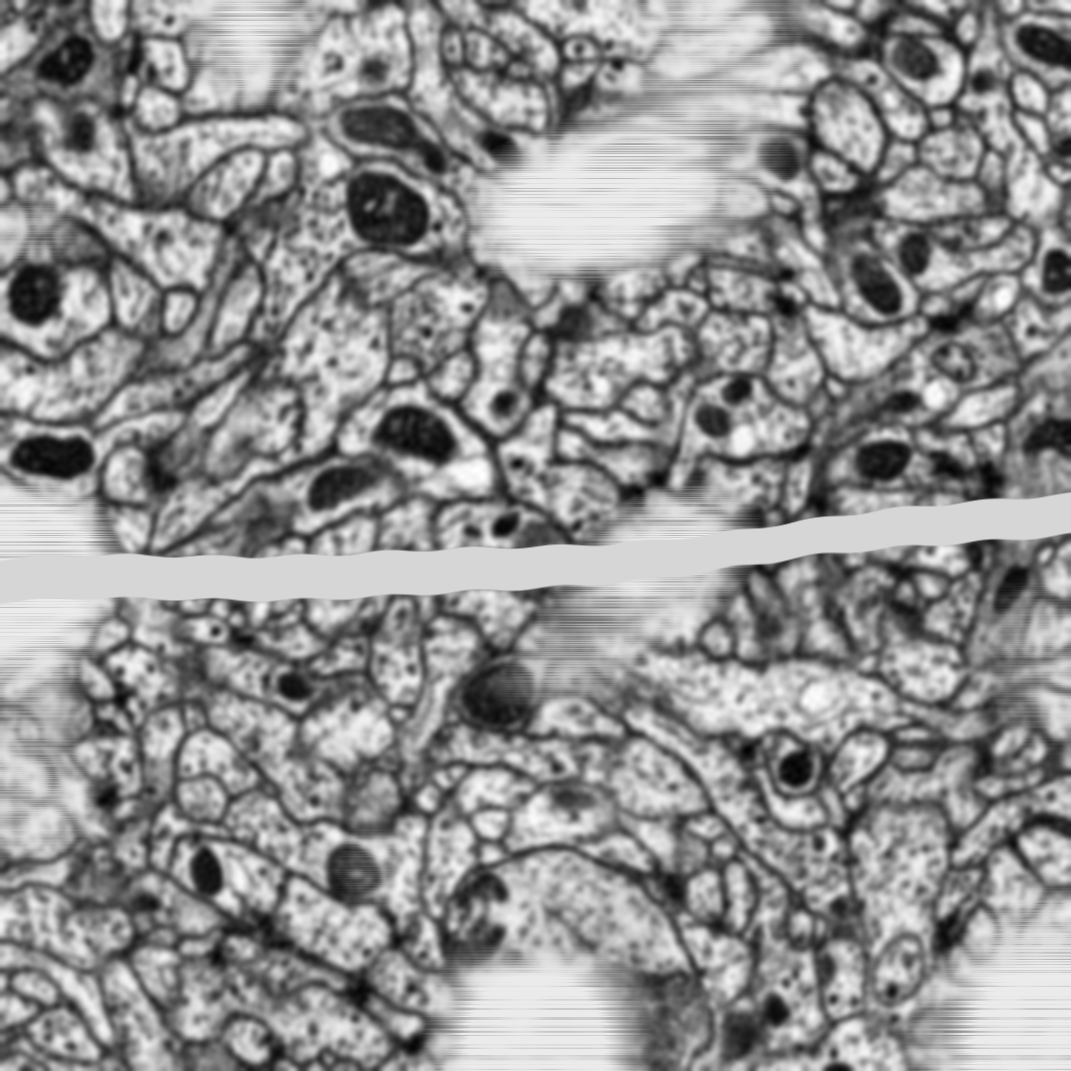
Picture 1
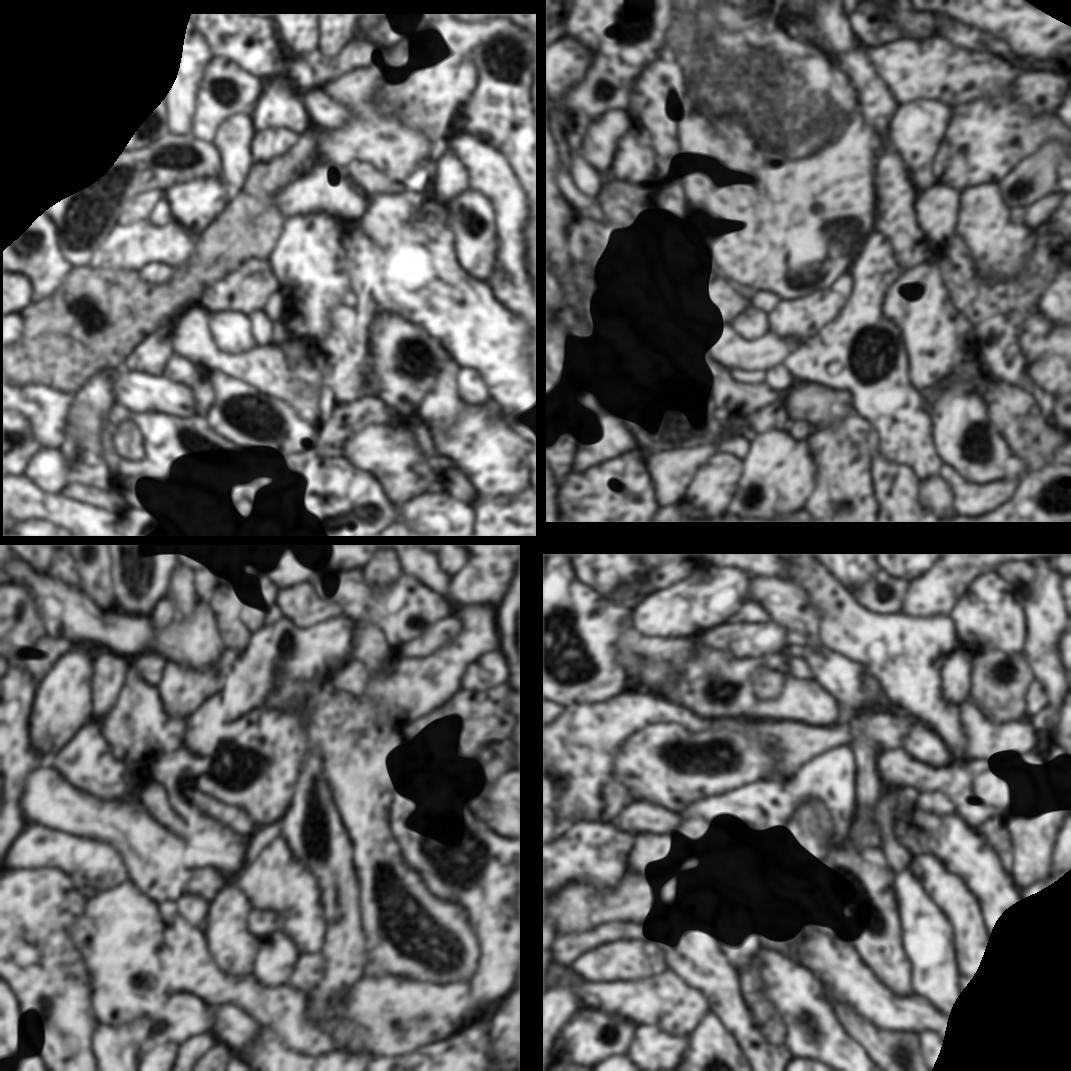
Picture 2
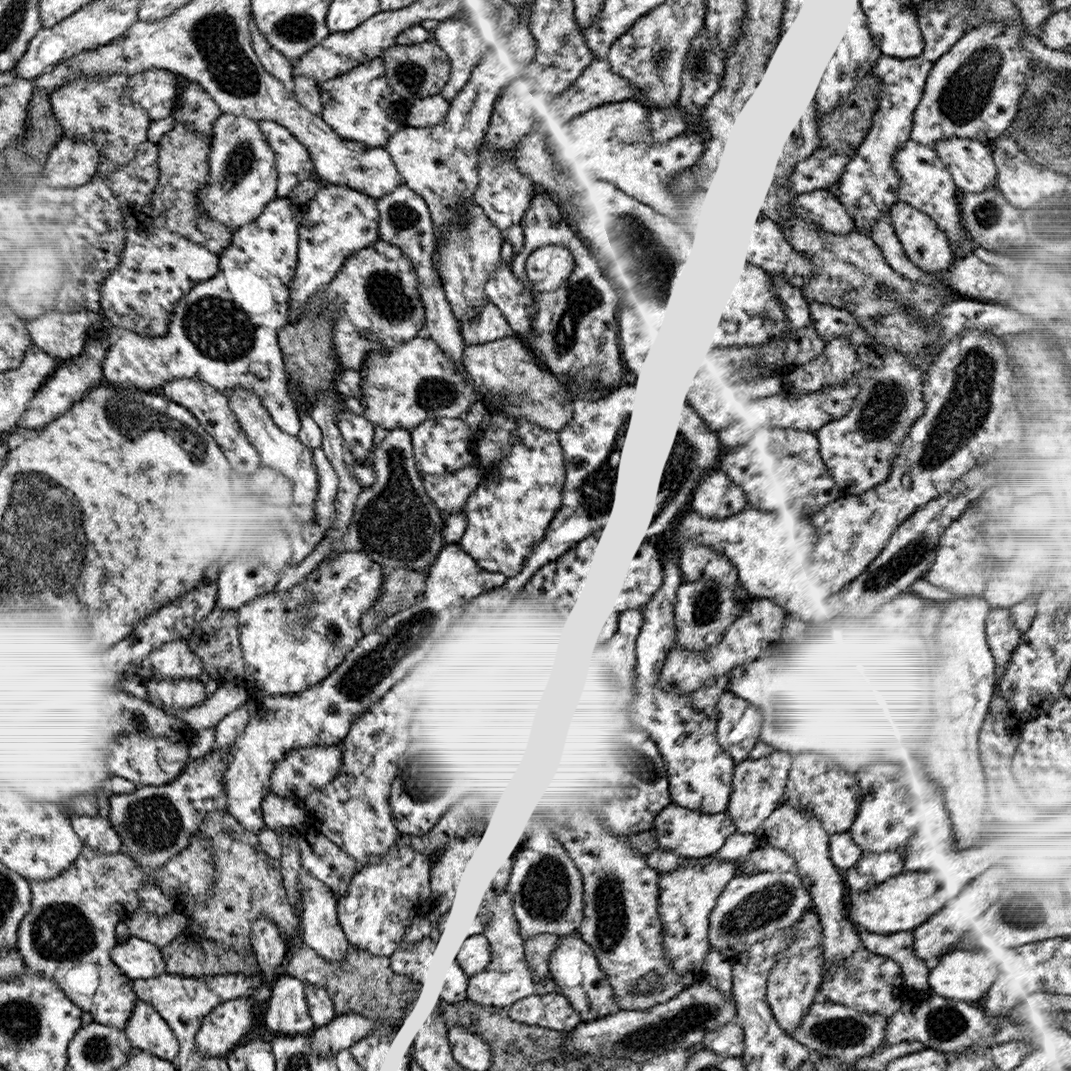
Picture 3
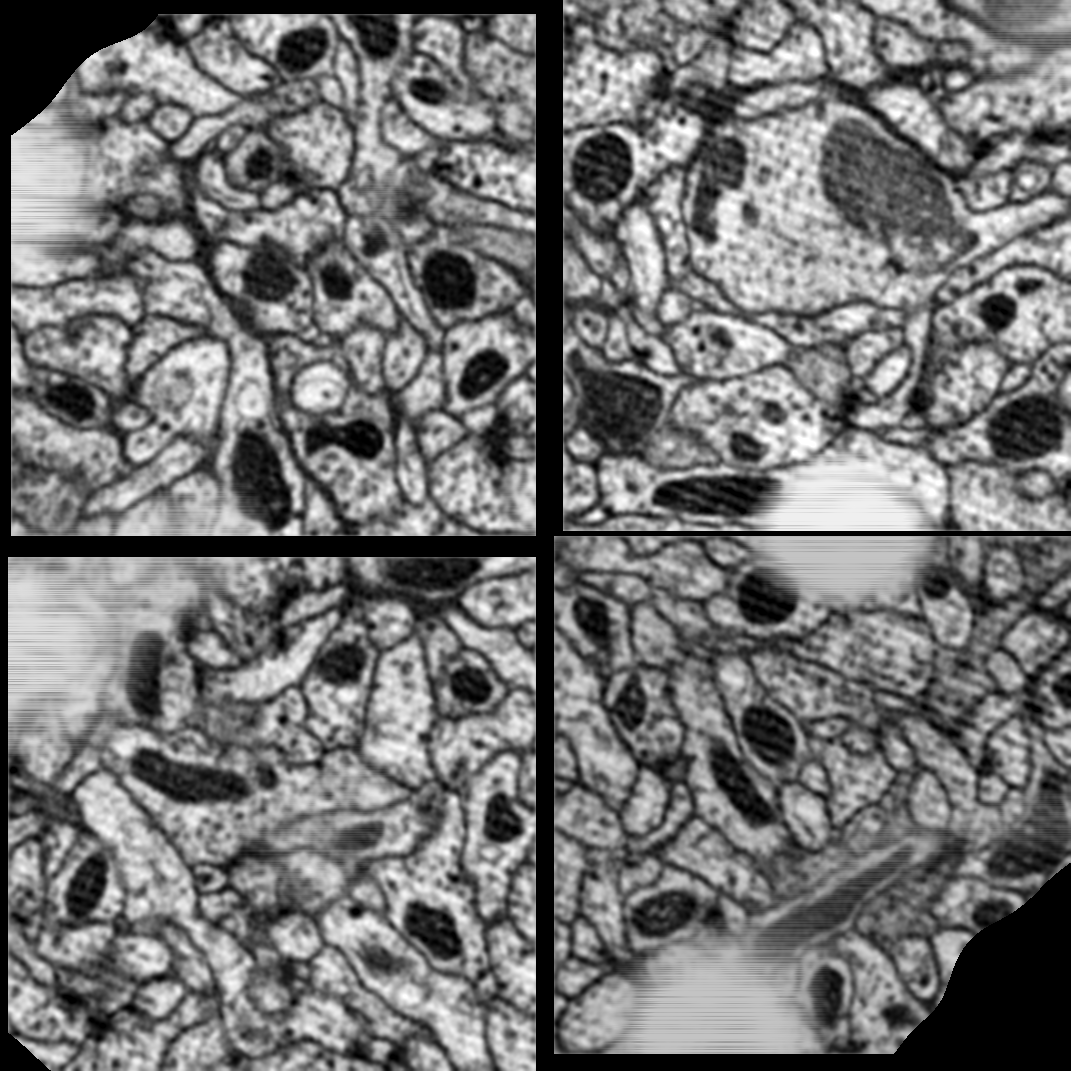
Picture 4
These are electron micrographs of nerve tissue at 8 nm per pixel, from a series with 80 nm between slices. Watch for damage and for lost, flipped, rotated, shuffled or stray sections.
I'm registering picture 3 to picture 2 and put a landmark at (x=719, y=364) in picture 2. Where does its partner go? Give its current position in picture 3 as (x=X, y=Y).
(x=323, y=505)

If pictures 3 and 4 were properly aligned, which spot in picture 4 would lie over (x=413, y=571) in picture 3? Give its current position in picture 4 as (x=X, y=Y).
(x=648, y=449)

